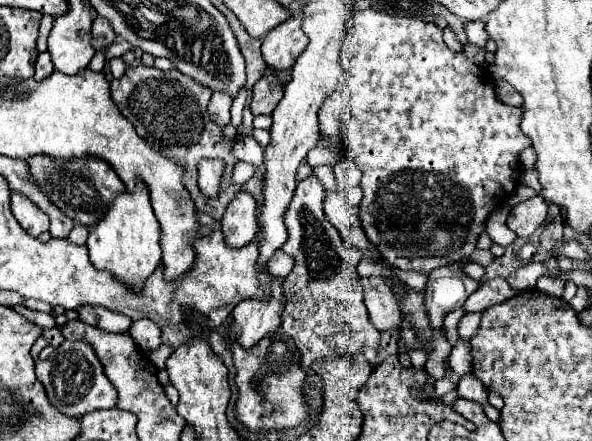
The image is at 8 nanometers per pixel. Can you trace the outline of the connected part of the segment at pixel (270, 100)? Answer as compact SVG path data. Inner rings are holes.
M265 73L253 87L251 111L253 115L271 115L277 103L281 101L283 85L275 73Z

